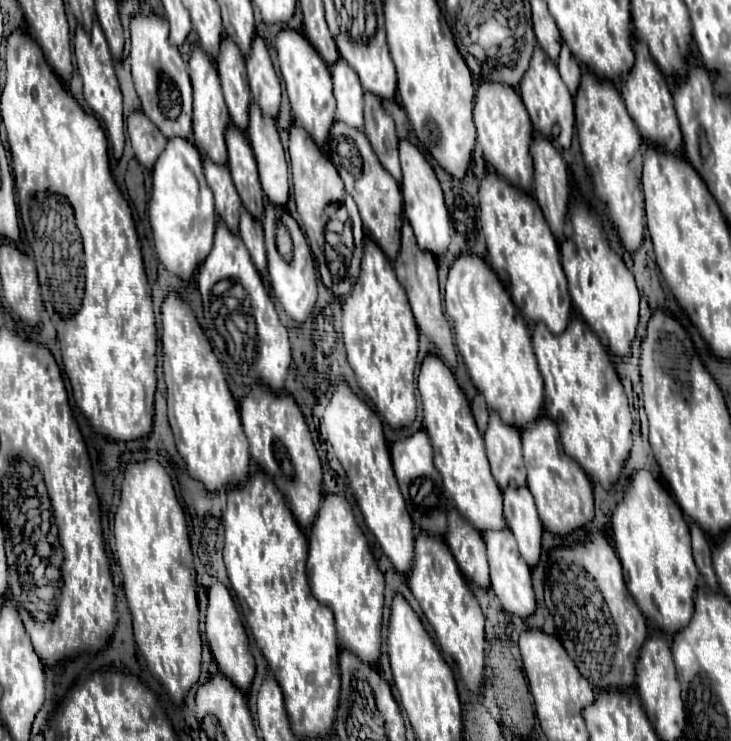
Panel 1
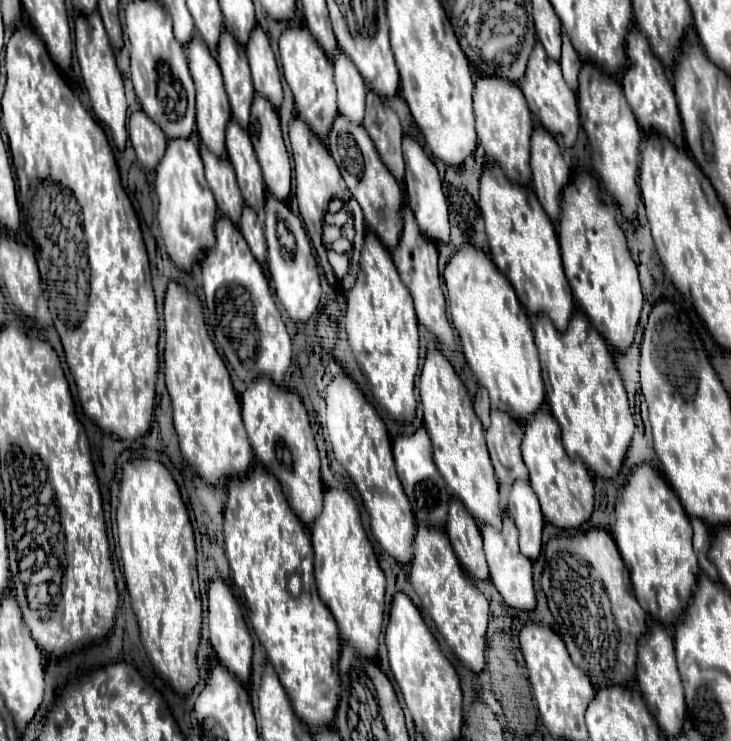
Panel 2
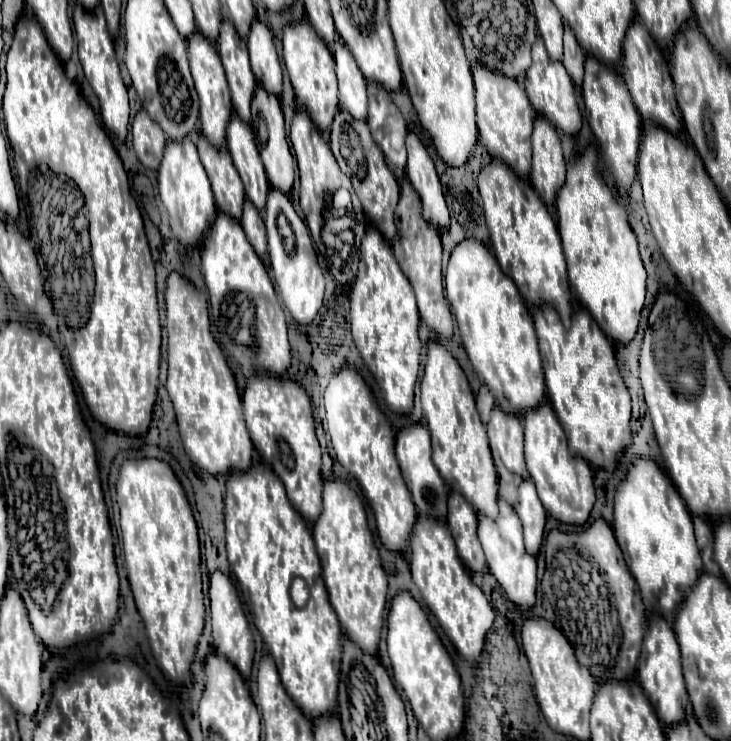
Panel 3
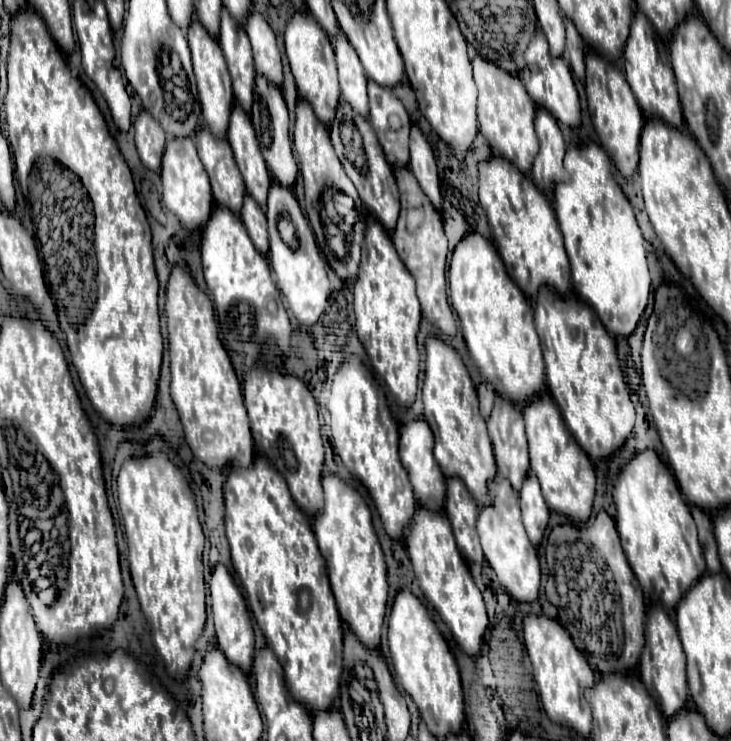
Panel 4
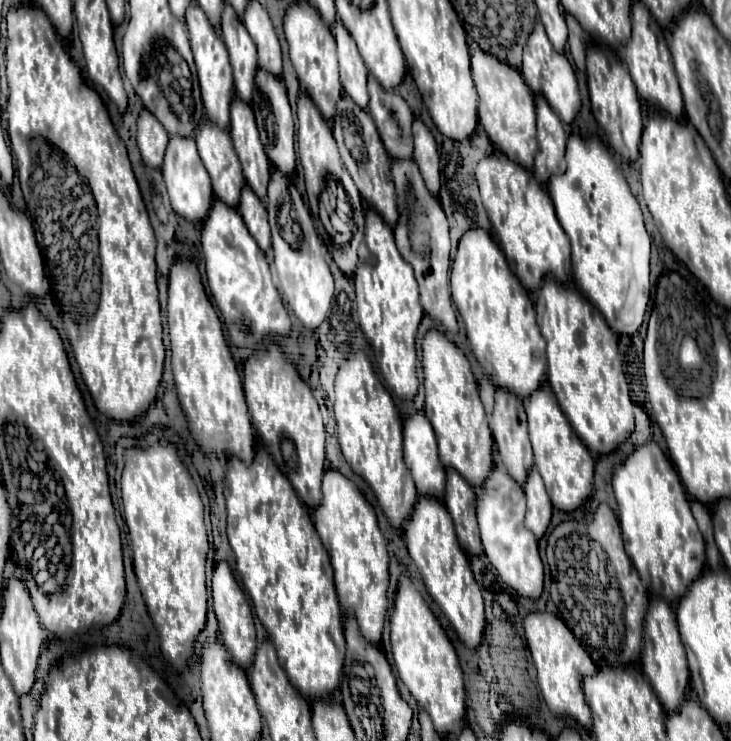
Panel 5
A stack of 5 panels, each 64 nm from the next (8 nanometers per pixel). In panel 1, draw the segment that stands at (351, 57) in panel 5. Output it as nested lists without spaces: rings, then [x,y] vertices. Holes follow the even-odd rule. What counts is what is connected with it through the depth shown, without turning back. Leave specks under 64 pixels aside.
[[[338,60],[332,68],[334,80],[334,96],[336,96],[336,120],[350,124],[362,130],[362,108],[364,108],[364,90],[358,80],[358,74],[346,64],[346,60]]]

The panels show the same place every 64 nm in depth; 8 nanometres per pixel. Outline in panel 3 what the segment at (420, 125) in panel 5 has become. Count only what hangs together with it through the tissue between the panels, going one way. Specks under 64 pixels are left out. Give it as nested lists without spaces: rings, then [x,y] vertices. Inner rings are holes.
[[[414,132],[408,134],[406,148],[408,148],[406,176],[414,184],[416,192],[422,196],[424,216],[432,224],[438,224],[440,230],[446,230],[450,224],[450,216],[448,216],[448,206],[442,194],[442,186],[440,186],[434,162],[424,142]]]

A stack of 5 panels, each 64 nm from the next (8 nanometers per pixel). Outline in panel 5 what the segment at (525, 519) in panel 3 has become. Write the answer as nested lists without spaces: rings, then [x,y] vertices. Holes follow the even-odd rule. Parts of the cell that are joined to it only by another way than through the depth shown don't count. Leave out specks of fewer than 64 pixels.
[[[536,468],[528,472],[526,484],[526,498],[528,498],[528,512],[526,512],[526,528],[530,528],[538,538],[542,538],[550,526],[552,518],[552,502],[546,492],[544,480]]]

